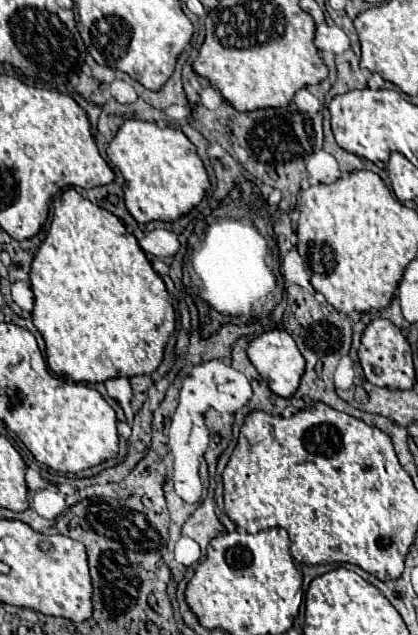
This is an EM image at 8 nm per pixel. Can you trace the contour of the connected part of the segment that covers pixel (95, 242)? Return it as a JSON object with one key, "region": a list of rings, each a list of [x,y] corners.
{"region":[[[74,188],[54,200],[52,226],[34,254],[30,284],[34,292],[34,326],[46,342],[46,360],[56,376],[96,384],[118,376],[150,374],[160,366],[164,346],[176,322],[164,281],[154,272],[138,240],[124,228],[120,218],[82,198]]]}

